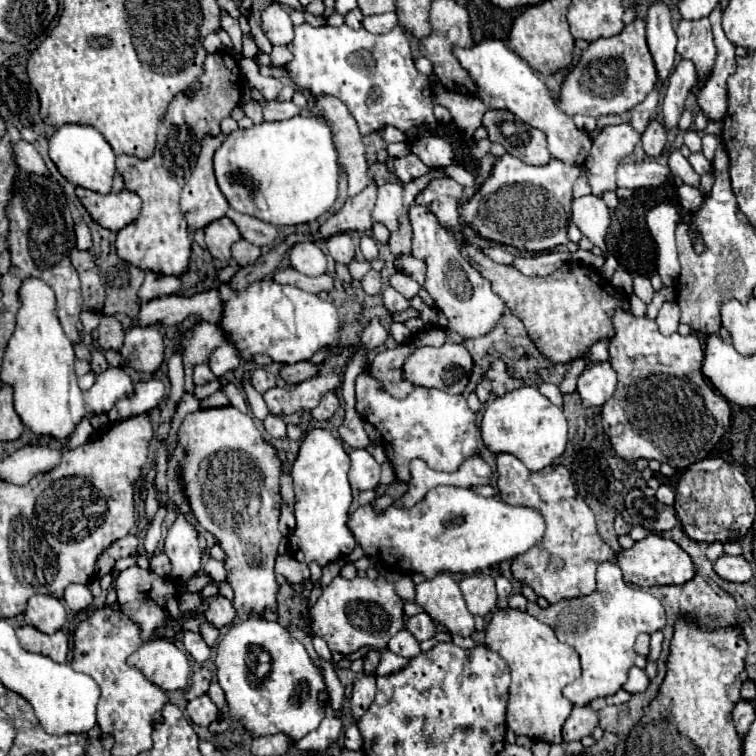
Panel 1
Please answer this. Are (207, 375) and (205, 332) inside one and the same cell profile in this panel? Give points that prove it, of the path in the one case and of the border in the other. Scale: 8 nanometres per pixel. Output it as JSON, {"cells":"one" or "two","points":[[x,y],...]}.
{"cells":"two","points":[[196,385],[193,382],[193,368],[195,366],[198,366],[199,364],[207,363]]}

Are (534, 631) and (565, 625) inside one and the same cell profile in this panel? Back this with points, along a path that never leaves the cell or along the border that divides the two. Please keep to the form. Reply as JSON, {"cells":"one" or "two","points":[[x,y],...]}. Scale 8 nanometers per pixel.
{"cells":"two","points":[[526,611],[533,618],[537,618],[537,620],[550,626],[553,632],[555,632],[555,636],[561,642],[575,648],[580,662]]}

